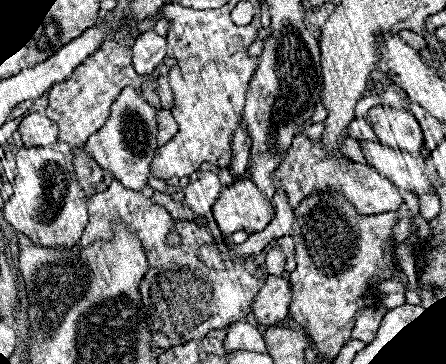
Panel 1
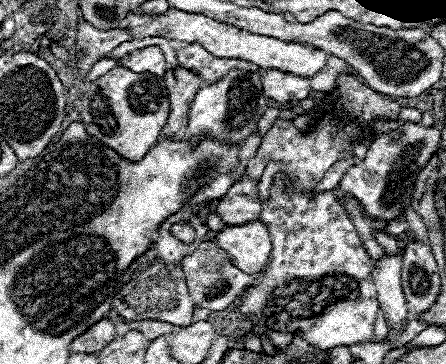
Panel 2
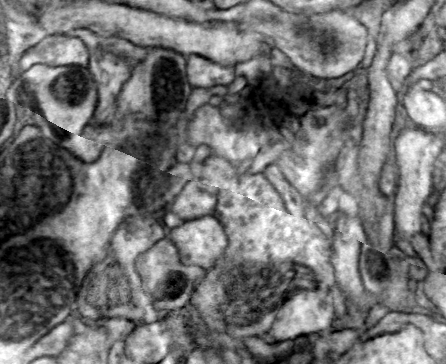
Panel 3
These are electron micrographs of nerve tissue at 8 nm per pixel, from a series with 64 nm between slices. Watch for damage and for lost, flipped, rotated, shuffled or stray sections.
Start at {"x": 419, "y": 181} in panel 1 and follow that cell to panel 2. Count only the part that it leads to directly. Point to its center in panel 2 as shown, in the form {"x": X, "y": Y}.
{"x": 388, "y": 271}

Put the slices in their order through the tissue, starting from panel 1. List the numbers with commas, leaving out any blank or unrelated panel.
1, 2, 3

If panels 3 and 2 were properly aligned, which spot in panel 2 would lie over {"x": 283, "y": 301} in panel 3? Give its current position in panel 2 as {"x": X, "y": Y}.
{"x": 322, "y": 309}

